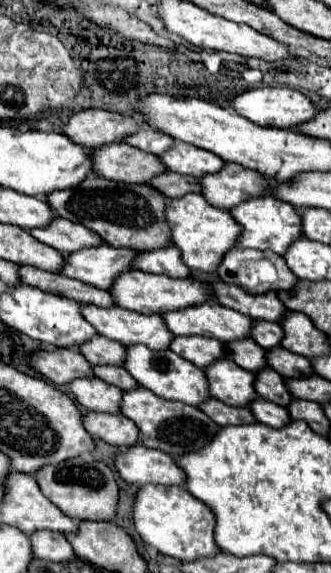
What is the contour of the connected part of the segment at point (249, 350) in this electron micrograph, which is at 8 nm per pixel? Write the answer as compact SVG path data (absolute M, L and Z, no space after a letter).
M247 338L241 342L231 342L231 344L227 344L227 350L229 350L229 358L233 362L237 362L241 368L245 368L253 374L257 374L259 370L269 366L265 362L267 350L257 346L257 342L253 342L253 338Z

